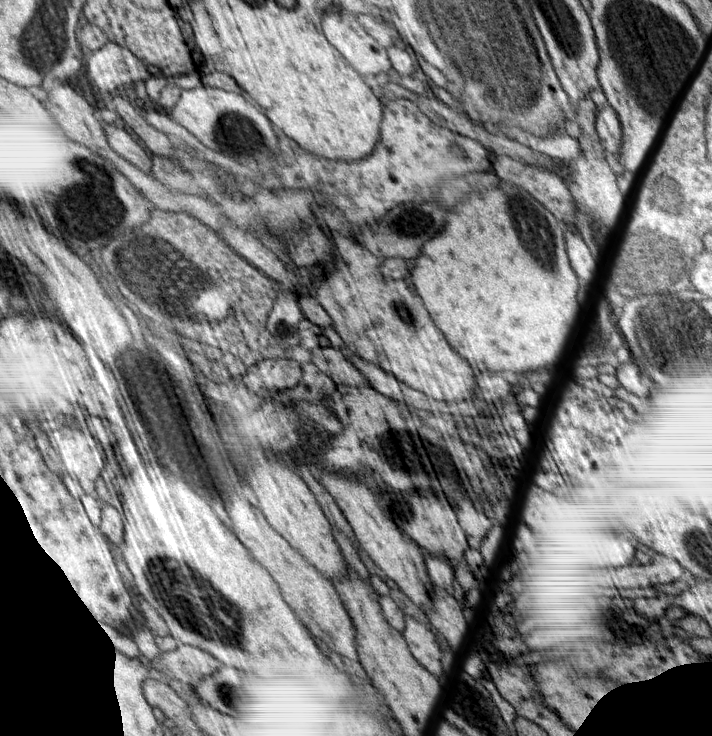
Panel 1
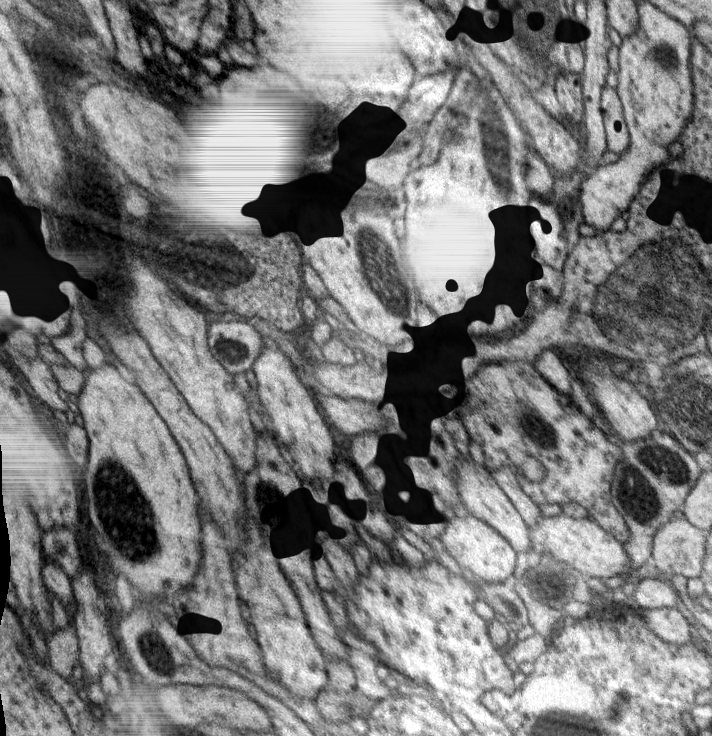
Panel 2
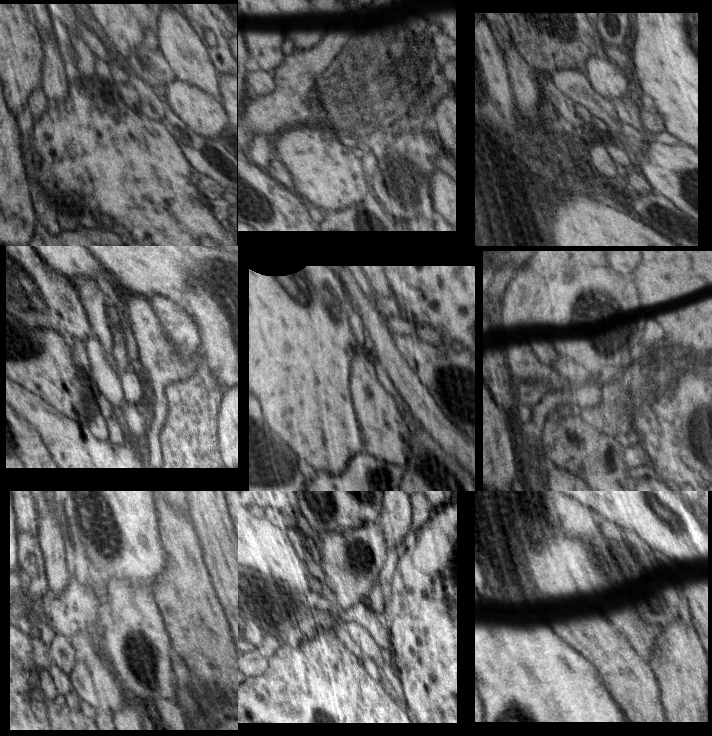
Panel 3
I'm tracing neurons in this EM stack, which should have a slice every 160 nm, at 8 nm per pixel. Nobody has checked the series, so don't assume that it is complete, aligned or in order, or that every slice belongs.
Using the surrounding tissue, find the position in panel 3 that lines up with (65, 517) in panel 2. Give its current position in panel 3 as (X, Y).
(42, 540)

